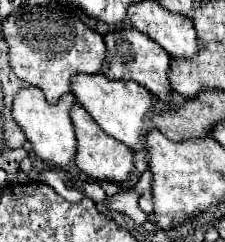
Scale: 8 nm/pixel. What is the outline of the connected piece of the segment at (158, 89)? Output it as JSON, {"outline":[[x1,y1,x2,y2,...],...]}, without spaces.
{"outline":[[122,28,116,32,110,32,104,36,106,44,106,58,104,58,104,70,102,74,112,80,134,80,140,86,148,88,154,96,168,102,172,98,170,82,168,82,168,70,170,70,170,56,164,48,160,48,152,38,138,32,136,28]]}

